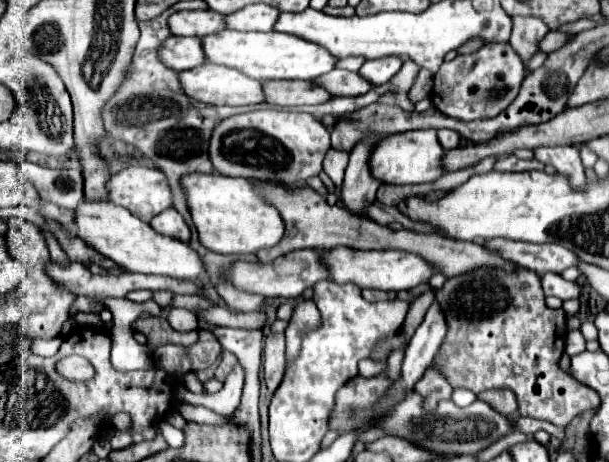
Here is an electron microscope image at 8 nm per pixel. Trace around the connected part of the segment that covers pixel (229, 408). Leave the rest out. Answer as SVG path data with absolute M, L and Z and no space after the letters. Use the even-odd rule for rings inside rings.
M237 365L235 371L227 377L223 389L217 393L193 393L193 391L185 389L183 383L177 383L173 387L173 395L179 401L185 401L189 405L201 405L201 407L207 407L219 415L231 415L239 407L243 379L245 379L243 367Z

